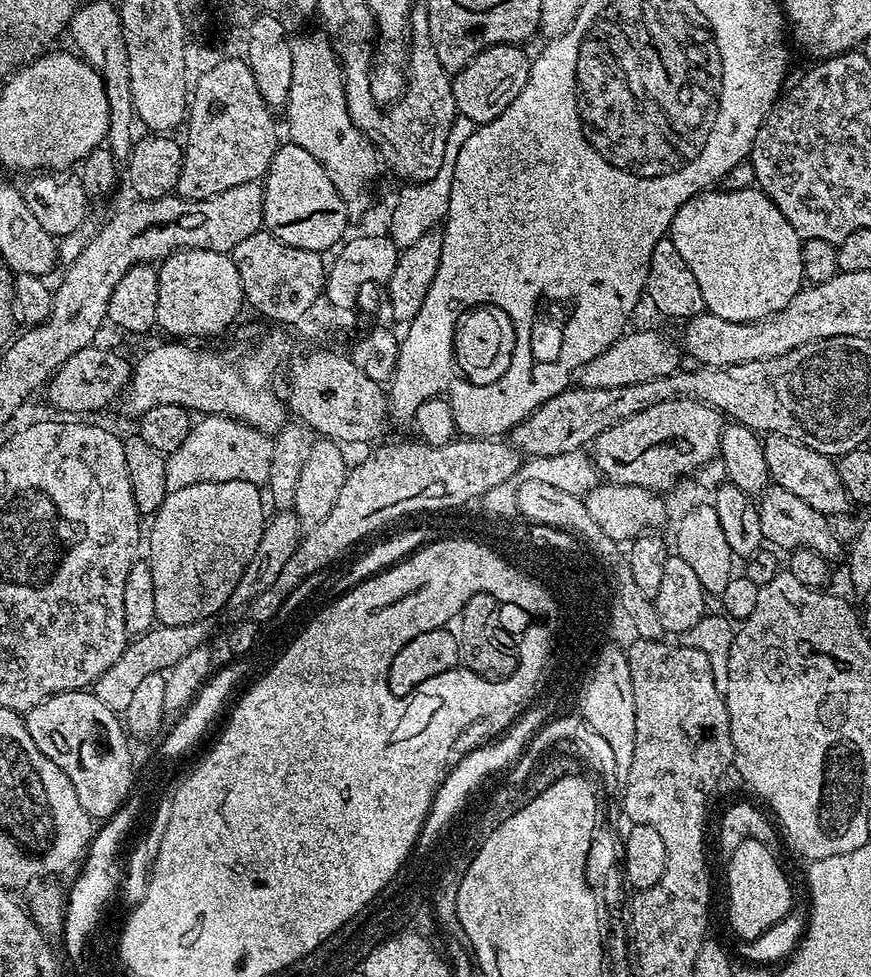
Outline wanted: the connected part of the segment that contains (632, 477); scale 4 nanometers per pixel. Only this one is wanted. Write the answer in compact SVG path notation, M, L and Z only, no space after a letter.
M676 396L666 402L654 402L654 406L646 406L641 412L630 414L625 420L602 430L590 445L590 459L607 483L644 487L648 491L664 494L667 488L675 486L676 480L683 476L691 477L706 462L719 457L725 423L719 409L710 407L702 400Z

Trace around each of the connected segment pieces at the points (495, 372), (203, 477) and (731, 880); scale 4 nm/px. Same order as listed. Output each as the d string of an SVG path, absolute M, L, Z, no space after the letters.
M493 304L471 308L457 317L453 327L453 360L457 371L474 385L492 385L509 368L516 345L513 322L504 310Z
M213 415L193 423L186 434L186 442L182 451L175 457L180 469L175 469L174 476L180 482L201 484L217 480L230 482L241 480L257 486L267 485L270 478L270 462L274 462L274 440L267 432L259 432L240 420L231 416Z
M746 840L726 860L728 866L728 924L747 942L770 930L794 907L792 884L776 861L775 851L762 842Z

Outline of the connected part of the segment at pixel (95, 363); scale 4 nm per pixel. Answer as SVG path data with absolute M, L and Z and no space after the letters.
M91 346L78 350L62 362L46 384L48 400L60 414L76 414L72 412L96 412L104 408L116 395L123 393L132 377L133 365L124 356L111 352L108 348Z

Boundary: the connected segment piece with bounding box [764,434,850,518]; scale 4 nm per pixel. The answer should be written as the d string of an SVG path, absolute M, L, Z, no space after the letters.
M772 434L764 440L766 450L766 466L772 484L782 486L782 490L790 490L790 494L802 498L806 506L814 506L823 516L835 518L850 508L848 491L842 486L840 469L837 461L831 456L818 454L818 450L810 450L810 446L788 434Z

